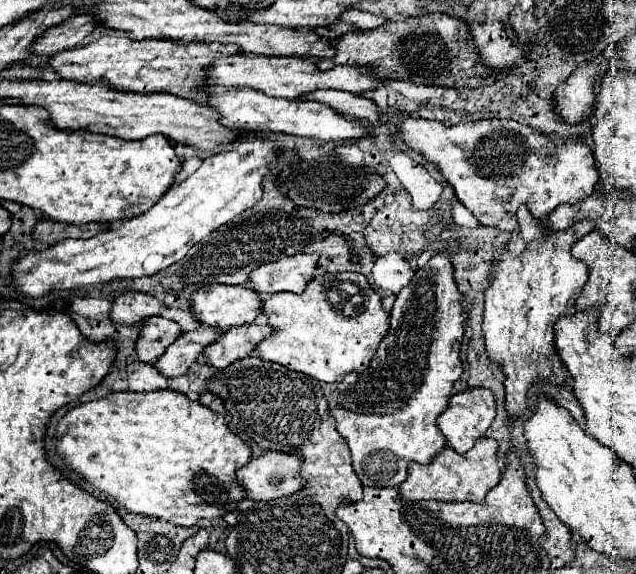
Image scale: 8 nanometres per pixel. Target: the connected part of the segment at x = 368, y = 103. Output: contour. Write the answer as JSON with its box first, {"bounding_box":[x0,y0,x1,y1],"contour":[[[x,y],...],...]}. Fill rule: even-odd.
{"bounding_box":[303,90,381,124],"contour":[[[317,90],[313,94],[303,96],[305,100],[319,100],[323,104],[333,106],[339,114],[343,114],[345,118],[355,118],[361,122],[369,122],[375,124],[381,118],[381,112],[377,108],[377,104],[369,98],[361,98],[349,92],[339,92],[339,90]]]}

